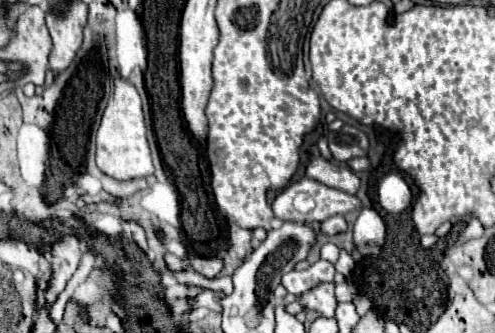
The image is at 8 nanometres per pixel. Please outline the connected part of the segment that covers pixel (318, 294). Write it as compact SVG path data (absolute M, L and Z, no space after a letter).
M319 283L315 289L305 292L303 295L297 298L293 303L285 305L285 309L291 313L291 315L297 315L299 311L303 311L304 308L318 311L325 317L335 316L335 305L337 305L337 299L335 299L335 283Z

